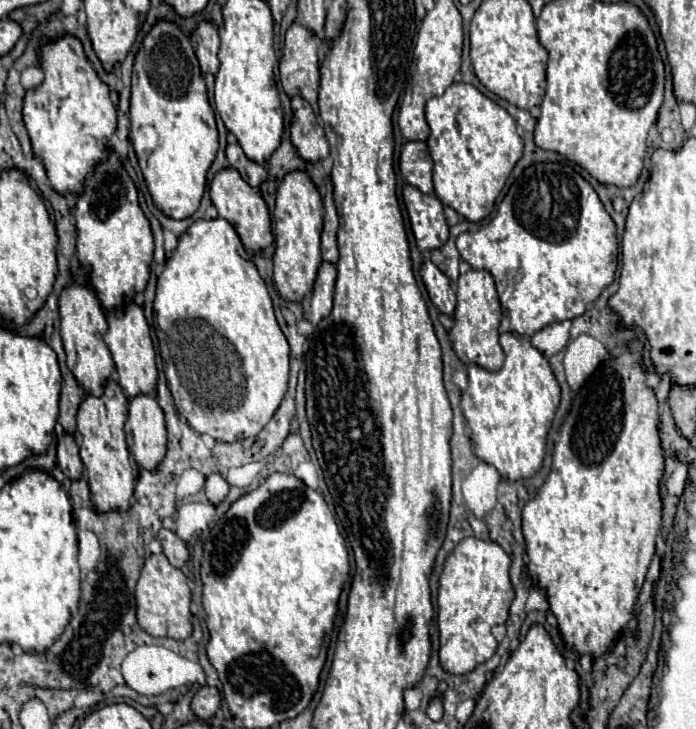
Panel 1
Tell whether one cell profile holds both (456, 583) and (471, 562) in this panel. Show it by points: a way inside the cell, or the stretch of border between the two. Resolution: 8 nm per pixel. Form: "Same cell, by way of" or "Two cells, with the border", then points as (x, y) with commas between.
Same cell, by way of (459, 568)

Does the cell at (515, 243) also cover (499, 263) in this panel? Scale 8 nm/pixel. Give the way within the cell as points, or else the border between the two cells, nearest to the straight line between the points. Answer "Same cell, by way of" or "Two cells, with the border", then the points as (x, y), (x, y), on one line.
Same cell, by way of (504, 259)

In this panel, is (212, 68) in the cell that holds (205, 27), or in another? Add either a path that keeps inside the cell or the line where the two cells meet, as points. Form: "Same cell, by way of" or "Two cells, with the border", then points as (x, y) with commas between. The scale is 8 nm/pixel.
Same cell, by way of (201, 49), (212, 67)

